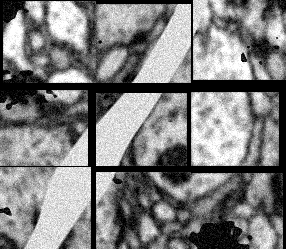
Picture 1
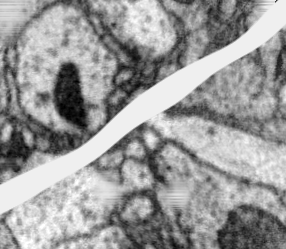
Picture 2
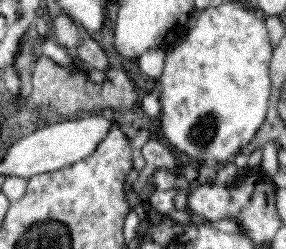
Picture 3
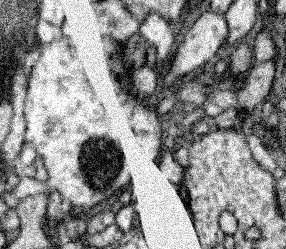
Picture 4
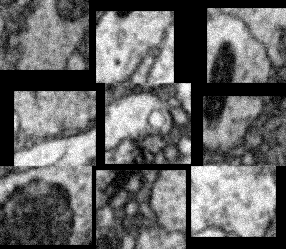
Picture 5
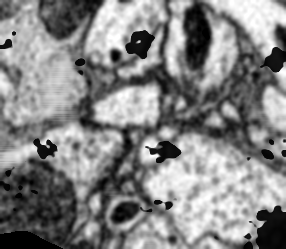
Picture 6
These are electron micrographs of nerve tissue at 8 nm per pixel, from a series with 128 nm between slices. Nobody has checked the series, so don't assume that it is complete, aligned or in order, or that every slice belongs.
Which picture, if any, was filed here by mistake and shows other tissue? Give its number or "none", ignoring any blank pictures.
none

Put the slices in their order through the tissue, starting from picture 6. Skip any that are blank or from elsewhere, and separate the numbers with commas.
6, 5, 2, 3, 1, 4

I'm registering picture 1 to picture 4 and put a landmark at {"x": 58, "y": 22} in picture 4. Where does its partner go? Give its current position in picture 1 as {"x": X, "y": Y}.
{"x": 218, "y": 23}

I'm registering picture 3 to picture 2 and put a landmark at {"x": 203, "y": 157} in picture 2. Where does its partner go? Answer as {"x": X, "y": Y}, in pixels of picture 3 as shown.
{"x": 94, "y": 150}

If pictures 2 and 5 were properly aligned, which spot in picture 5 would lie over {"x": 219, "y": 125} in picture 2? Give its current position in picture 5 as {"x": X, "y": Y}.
{"x": 74, "y": 134}

